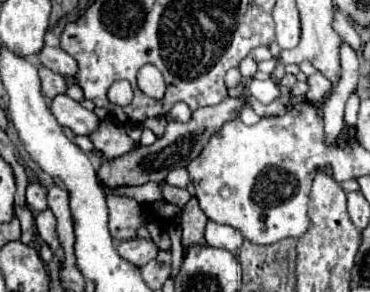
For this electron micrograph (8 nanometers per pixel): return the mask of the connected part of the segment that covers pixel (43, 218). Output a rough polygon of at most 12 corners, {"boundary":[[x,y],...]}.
{"boundary":[[50,209],[38,213],[38,235],[52,251],[60,247],[56,217]]}

